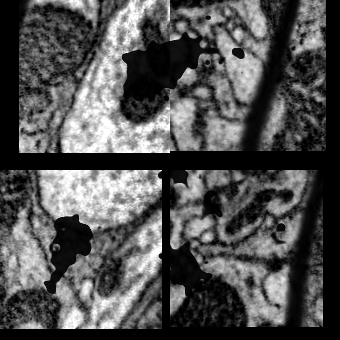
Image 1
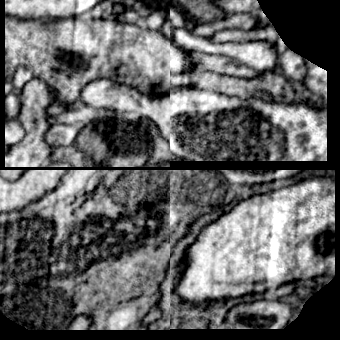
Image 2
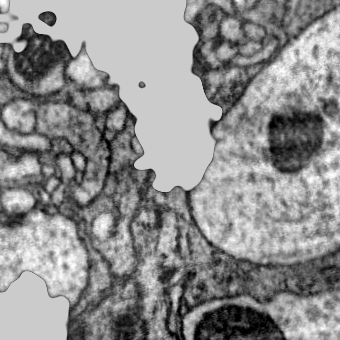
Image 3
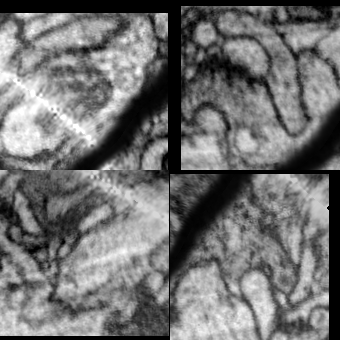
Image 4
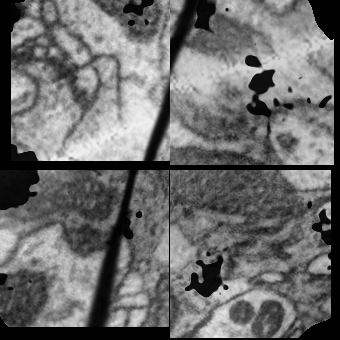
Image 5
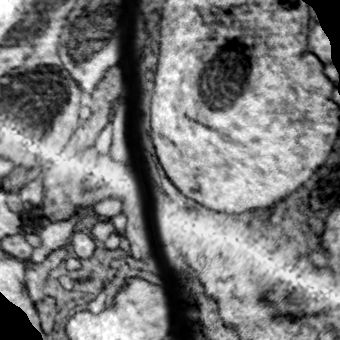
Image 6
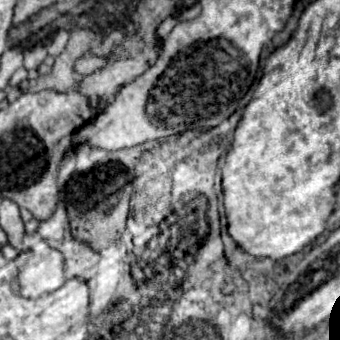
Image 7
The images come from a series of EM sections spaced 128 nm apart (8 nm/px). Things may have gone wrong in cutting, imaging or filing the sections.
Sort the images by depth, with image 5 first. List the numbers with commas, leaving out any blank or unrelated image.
5, 4, 2, 7, 1, 6, 3

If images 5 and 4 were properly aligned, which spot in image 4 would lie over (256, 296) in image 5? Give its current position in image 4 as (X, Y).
(147, 166)

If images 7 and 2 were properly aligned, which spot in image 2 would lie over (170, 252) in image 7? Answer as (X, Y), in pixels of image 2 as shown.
(103, 231)

